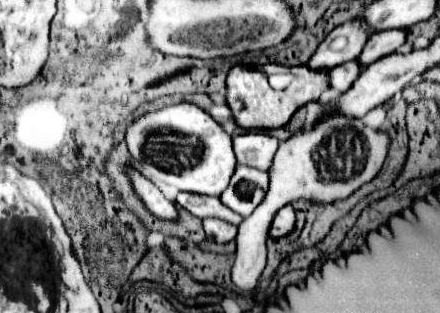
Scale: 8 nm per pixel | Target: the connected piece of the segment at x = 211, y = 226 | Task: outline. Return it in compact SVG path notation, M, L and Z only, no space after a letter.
M215 217L203 219L203 227L205 227L205 233L207 233L207 239L215 241L215 243L229 243L237 235L235 225L229 225L227 221L221 221L221 219L215 219Z

